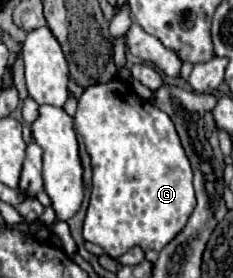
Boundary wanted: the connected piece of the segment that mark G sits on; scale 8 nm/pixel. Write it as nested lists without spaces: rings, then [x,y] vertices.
[[[114,78],[108,84],[94,84],[84,90],[74,122],[78,136],[84,140],[94,172],[90,206],[84,218],[84,240],[102,246],[112,258],[122,256],[132,246],[160,252],[160,248],[184,228],[196,206],[192,168],[170,116],[138,98],[128,84]]]

